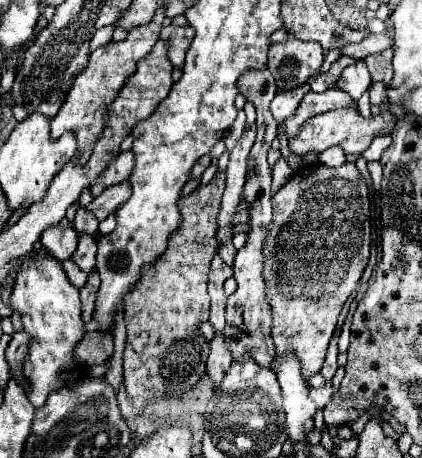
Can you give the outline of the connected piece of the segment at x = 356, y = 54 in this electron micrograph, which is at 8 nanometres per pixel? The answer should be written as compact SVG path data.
M383 32L383 34L371 34L367 36L365 40L357 42L357 44L347 44L341 48L341 54L343 56L351 56L355 60L361 60L369 54L377 54L377 52L383 52L387 46L393 44L393 38L389 32Z

